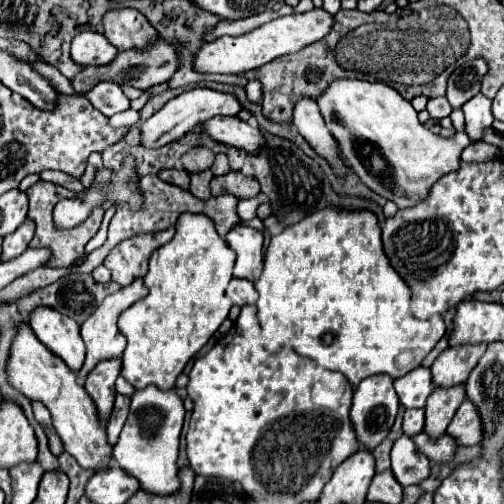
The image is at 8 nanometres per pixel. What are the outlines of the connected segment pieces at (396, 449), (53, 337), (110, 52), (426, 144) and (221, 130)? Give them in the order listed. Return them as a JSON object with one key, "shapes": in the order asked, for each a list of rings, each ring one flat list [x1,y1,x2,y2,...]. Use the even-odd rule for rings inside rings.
{"shapes":[[[399,437,391,449,391,471,393,477,403,485,417,485,429,477,429,459,415,451,411,437]],[[37,307,29,321,35,337,45,343,51,353,61,357,71,371,79,371,85,361,85,345,79,335,79,323,63,313,47,307]],[[83,31,71,41,71,59,81,65,107,65,117,55,117,49,105,41,101,33,95,31]],[[339,79,325,89,325,93,317,99,317,105,327,123,327,129,337,139,341,155,345,157,347,165,359,175,359,179,373,193,385,197,387,201,393,201,397,209,407,209,429,197,429,189,435,185,437,179,459,169,461,149,465,149,465,145,471,145,469,137,465,137,463,131,457,131,453,137,441,137,425,129,419,123,413,105,385,83]],[[213,117,205,121,203,127,215,141,237,147,251,155,257,155,259,149,265,145,263,133,237,117]]]}

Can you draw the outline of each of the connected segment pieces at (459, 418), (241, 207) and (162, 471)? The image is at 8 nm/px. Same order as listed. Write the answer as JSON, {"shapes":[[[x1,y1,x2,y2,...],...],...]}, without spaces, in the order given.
{"shapes":[[[465,401,453,421,449,423,447,427,447,433,457,441,457,445,477,445,481,441,481,421,479,421,479,415,477,415,477,409]],[[241,199,237,205,237,215,241,221,249,221,255,217,255,211,259,207,259,199]],[[153,385,135,391,131,397,129,417,123,425,117,445,113,447,113,459,119,469,139,481,139,487,151,495,173,495,179,491,179,435,185,419,183,401,175,391,161,391]]]}

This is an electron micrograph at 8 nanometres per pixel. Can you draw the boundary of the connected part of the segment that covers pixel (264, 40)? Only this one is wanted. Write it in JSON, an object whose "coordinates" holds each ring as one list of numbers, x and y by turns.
{"coordinates":[[313,9,301,15,293,13,287,17,279,17,253,29,251,33,239,37,223,35,211,43,205,43,193,57,193,69,197,73,245,73,273,61,275,57,297,53,305,45,319,41,331,31,331,25,333,25,333,17,323,9]]}

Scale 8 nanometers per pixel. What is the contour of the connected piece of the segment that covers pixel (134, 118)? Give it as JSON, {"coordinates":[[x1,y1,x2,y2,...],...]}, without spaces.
{"coordinates":[[127,109,127,111,121,111,117,115,113,115,109,119,109,123,113,127,121,127,121,125,135,125,139,121,139,111,133,111,133,109]]}

